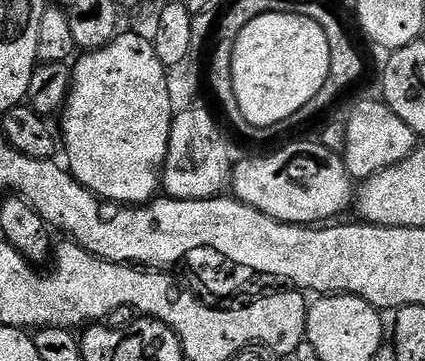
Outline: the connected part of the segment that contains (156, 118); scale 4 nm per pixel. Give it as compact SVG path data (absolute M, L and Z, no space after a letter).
M124 31L117 35L106 47L85 52L83 56L71 66L71 70L72 89L68 92L68 100L64 102L62 110L64 122L58 125L58 129L62 134L62 153L68 156L66 165L72 176L75 177L79 185L84 185L91 193L95 193L97 197L105 201L115 201L122 205L138 206L153 200L162 185L162 174L164 172L164 164L166 163L166 151L170 143L170 131L172 130L172 118L174 116L174 108L171 103L169 91L169 74L166 72L166 66L158 59L155 44L146 39L142 39L138 35L134 35L131 31Z

